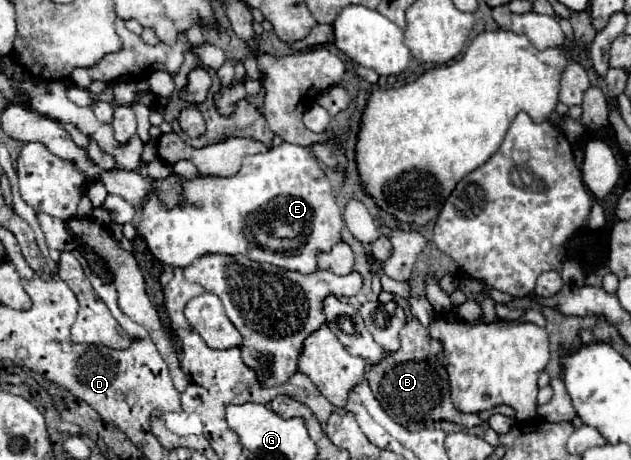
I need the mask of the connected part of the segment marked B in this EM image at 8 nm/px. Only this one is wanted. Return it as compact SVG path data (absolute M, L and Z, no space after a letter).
M411 318L403 326L399 338L401 338L401 348L369 370L371 390L375 398L381 402L383 410L393 420L407 426L409 430L421 430L439 420L449 420L467 428L479 426L481 420L475 414L465 414L457 410L455 404L451 402L447 370L443 362L437 358L443 348L441 342L433 340L427 328L417 318Z

